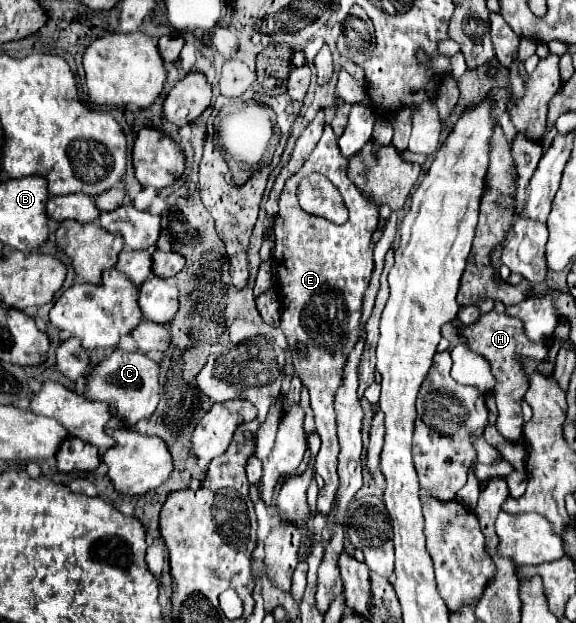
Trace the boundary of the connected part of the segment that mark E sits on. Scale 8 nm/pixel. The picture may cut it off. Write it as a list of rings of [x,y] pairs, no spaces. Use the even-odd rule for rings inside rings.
[[[326,125],[324,127],[324,135],[320,137],[320,141],[316,143],[314,151],[310,153],[310,157],[304,161],[302,169],[296,171],[284,185],[282,193],[280,193],[280,211],[274,219],[274,231],[276,231],[276,247],[272,251],[274,263],[276,263],[276,281],[280,285],[280,295],[282,295],[282,315],[280,315],[280,329],[286,335],[288,341],[288,349],[292,353],[292,365],[296,369],[296,375],[302,379],[304,387],[308,389],[310,395],[310,407],[314,411],[314,421],[316,421],[316,431],[322,439],[322,447],[316,455],[316,473],[324,479],[324,487],[318,493],[318,511],[320,513],[328,513],[336,487],[338,487],[338,473],[336,473],[336,461],[338,461],[338,443],[336,443],[336,413],[334,413],[334,395],[336,389],[340,387],[342,379],[344,379],[344,363],[348,359],[348,351],[352,351],[352,345],[356,343],[356,339],[360,339],[362,335],[362,327],[360,327],[360,307],[362,307],[362,299],[364,299],[364,291],[370,285],[372,273],[374,273],[374,259],[372,259],[372,235],[378,229],[378,221],[380,221],[380,205],[372,203],[372,199],[368,199],[350,179],[348,179],[348,159],[344,159],[344,155],[338,149],[338,137],[334,135],[332,127]],[[310,173],[321,173],[324,177],[328,177],[332,181],[332,185],[340,191],[346,207],[348,207],[348,221],[344,225],[334,225],[328,219],[322,217],[312,217],[306,211],[302,211],[302,207],[298,205],[298,197],[296,197],[296,189],[302,177],[306,177]]]

